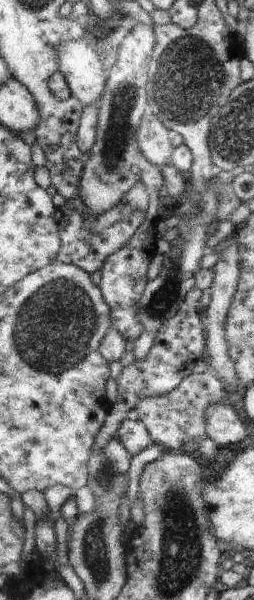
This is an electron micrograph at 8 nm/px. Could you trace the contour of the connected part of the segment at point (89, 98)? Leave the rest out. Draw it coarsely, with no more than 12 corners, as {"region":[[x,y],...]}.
{"region":[[89,42],[60,50],[61,74],[85,108],[100,108],[109,82]]}

